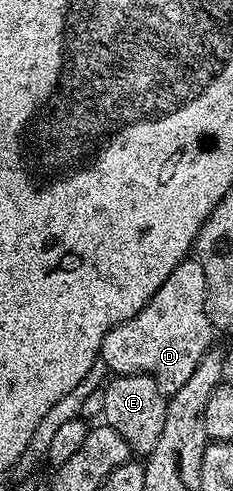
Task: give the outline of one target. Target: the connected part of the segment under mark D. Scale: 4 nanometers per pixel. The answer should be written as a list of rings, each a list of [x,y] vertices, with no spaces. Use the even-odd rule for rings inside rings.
[[[186,259],[167,275],[163,287],[151,295],[151,299],[131,319],[127,319],[122,325],[116,325],[107,335],[101,344],[100,364],[106,365],[113,375],[131,375],[132,373],[145,373],[161,389],[162,393],[168,395],[179,391],[187,379],[191,379],[191,371],[199,367],[203,355],[210,352],[215,330],[209,322],[209,316],[205,310],[205,276],[203,267],[196,259]]]

